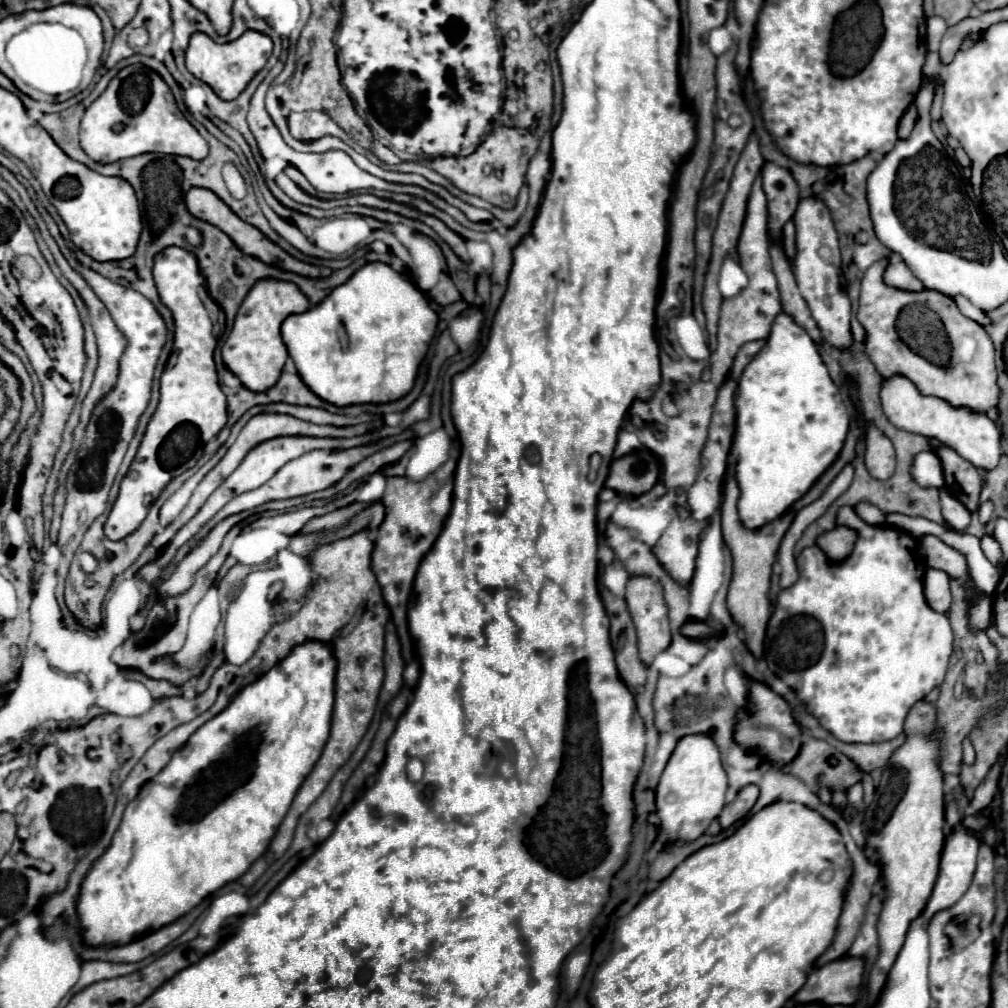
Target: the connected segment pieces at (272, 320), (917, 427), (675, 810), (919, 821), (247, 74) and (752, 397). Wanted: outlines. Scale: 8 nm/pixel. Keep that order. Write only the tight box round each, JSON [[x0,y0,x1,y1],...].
[[222,280,310,392],[880,376,1002,470],[656,734,728,842],[864,700,944,1002],[186,30,272,100],[732,312,850,528]]

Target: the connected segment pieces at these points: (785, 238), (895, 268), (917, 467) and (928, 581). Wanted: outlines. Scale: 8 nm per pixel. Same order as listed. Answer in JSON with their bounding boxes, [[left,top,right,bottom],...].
[[782,222,796,260],[884,262,924,290],[912,450,944,488],[924,568,950,612]]

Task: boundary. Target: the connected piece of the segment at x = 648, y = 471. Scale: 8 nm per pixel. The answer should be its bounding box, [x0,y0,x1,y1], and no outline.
[604,450,660,496]

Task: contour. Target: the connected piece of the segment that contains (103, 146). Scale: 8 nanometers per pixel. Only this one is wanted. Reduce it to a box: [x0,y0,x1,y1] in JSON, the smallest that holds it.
[80,64,210,164]

